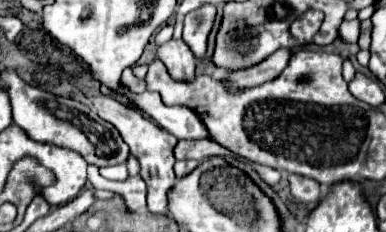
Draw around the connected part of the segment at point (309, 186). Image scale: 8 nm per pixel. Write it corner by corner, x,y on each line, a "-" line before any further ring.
290,174
288,180
290,180
290,192
302,204
320,200
320,190
318,190
316,180
310,180
310,178
304,178
304,176
296,176
296,174

